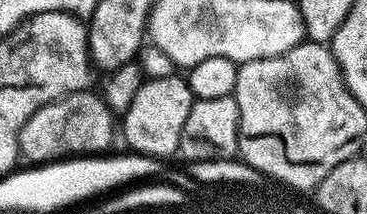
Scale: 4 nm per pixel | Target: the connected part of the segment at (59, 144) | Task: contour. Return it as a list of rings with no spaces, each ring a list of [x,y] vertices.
[[[92,89],[80,90],[74,94],[68,94],[65,98],[55,100],[35,112],[19,134],[19,144],[21,145],[20,157],[27,160],[29,164],[44,164],[60,162],[62,159],[71,159],[78,156],[104,155],[109,145],[113,142],[113,121],[115,115],[113,110],[105,102],[100,93],[93,94]]]

